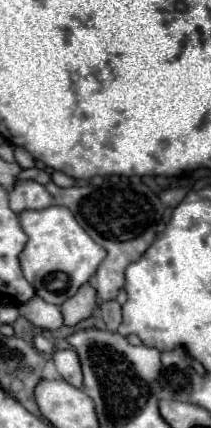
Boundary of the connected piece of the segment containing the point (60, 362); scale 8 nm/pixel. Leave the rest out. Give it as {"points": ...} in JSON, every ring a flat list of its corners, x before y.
{"points":[[73,349,57,351,57,353,53,355,53,363,55,363,57,373,59,373,67,383,71,383,71,385,77,387,77,389,83,387,83,373,81,373,81,363,79,363,79,359,77,359,77,351,73,351]]}

